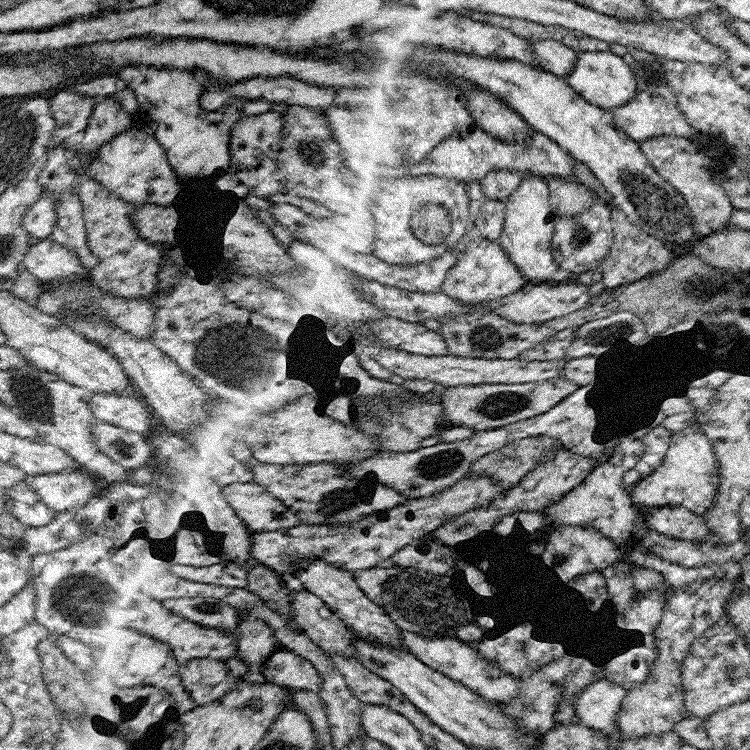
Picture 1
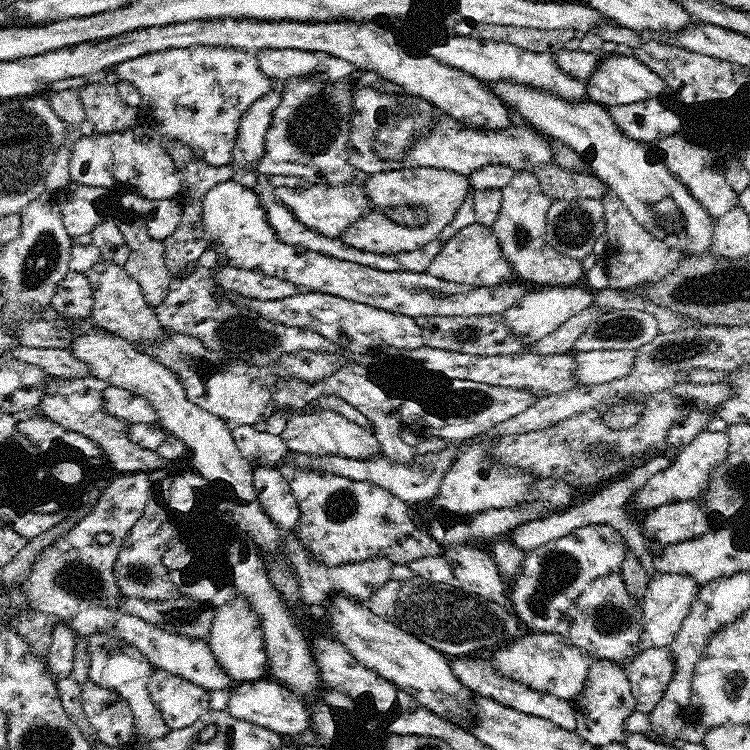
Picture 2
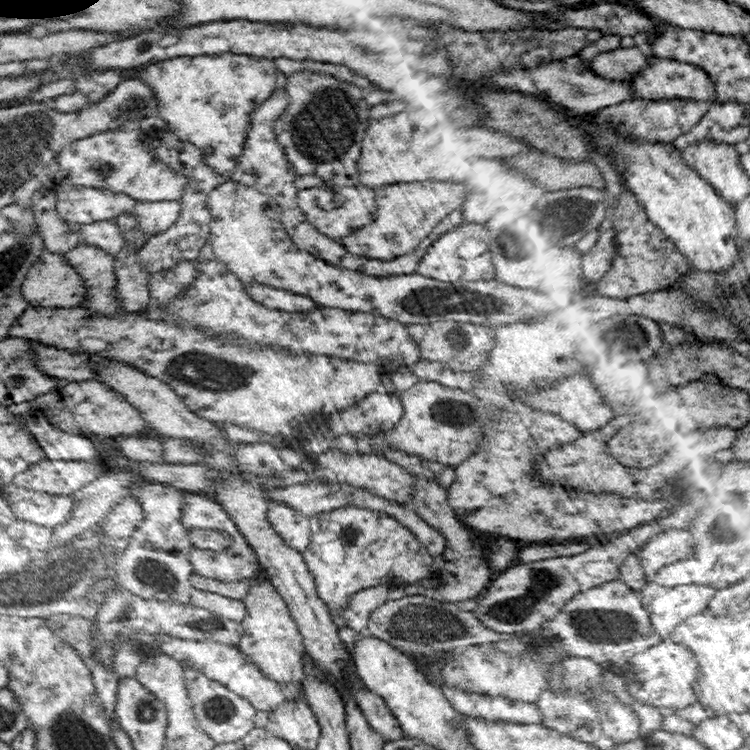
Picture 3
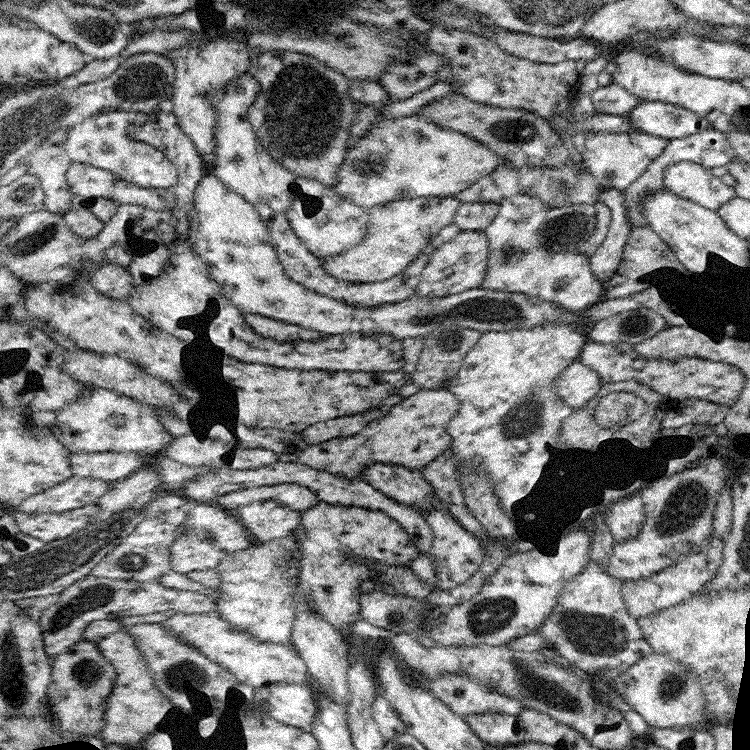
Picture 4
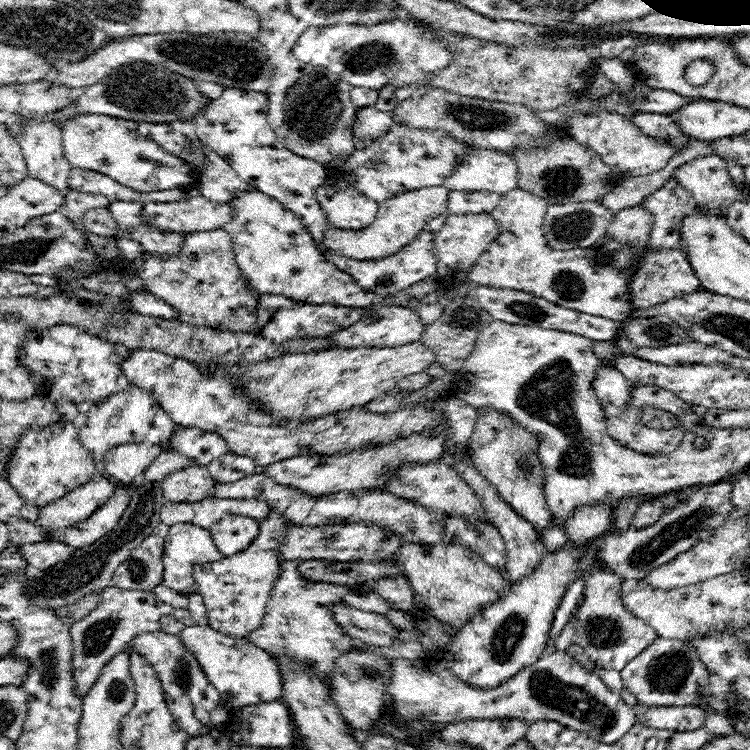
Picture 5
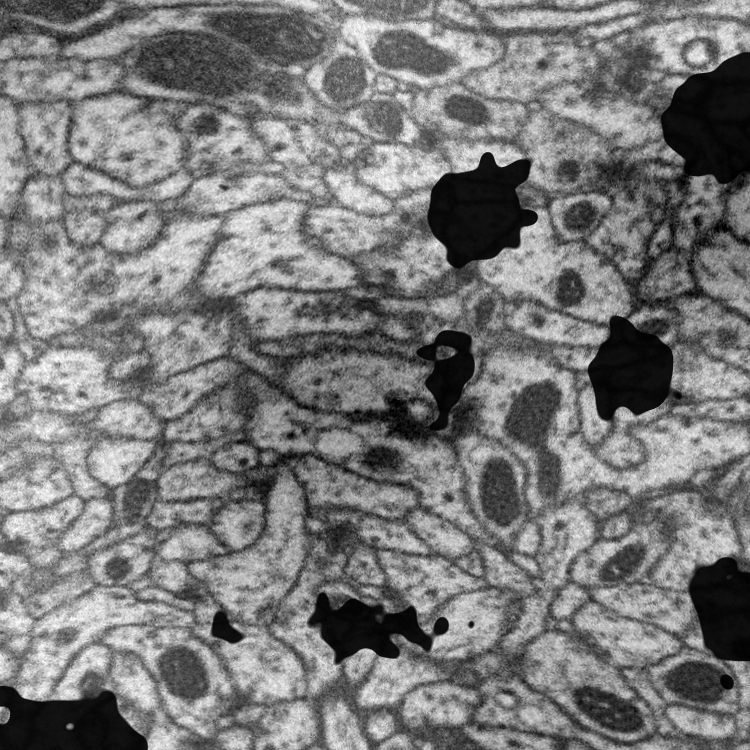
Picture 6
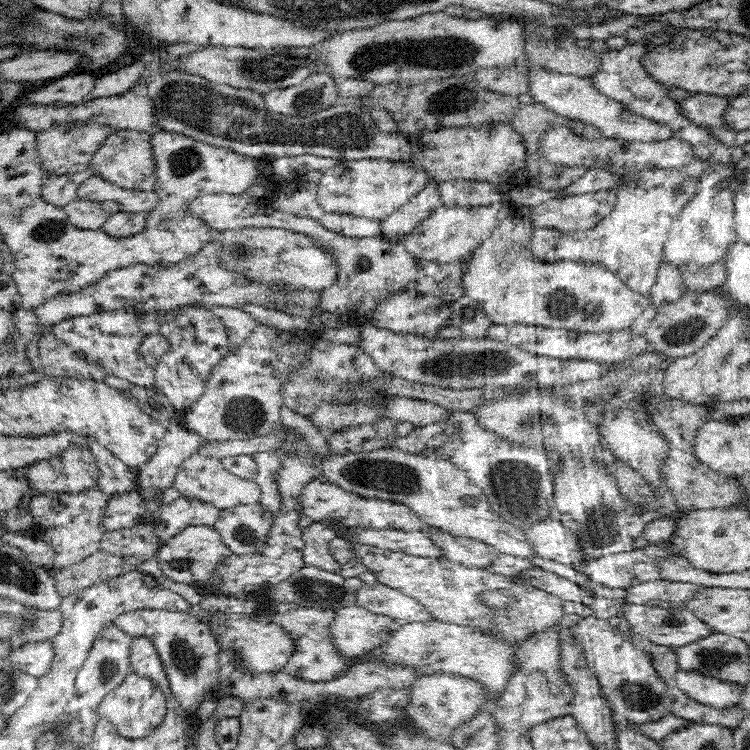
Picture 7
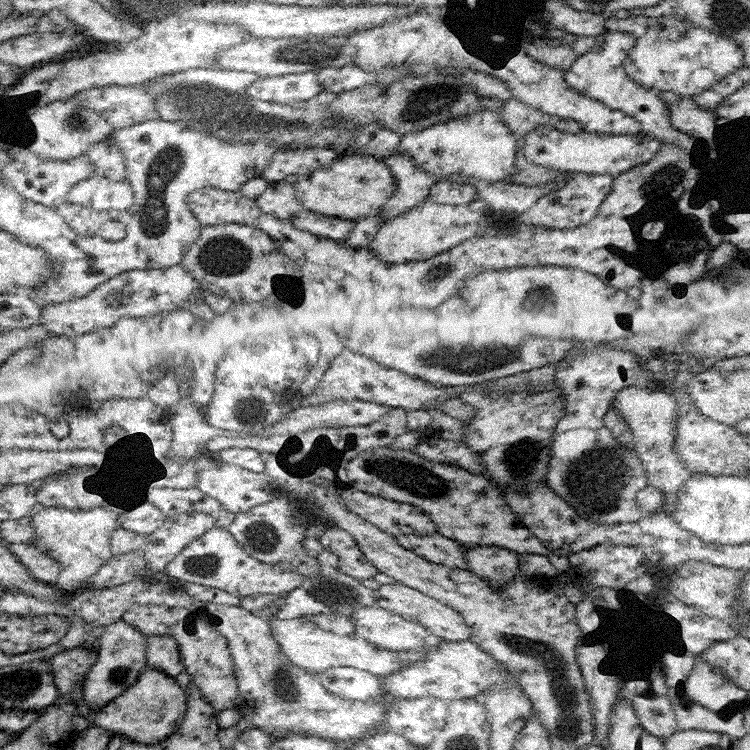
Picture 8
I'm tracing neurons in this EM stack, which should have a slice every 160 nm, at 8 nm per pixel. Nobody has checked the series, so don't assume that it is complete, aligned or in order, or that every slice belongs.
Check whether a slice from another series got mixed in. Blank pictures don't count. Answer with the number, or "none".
none

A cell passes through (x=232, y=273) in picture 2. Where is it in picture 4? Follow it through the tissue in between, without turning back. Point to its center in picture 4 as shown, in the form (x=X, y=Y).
(x=269, y=329)

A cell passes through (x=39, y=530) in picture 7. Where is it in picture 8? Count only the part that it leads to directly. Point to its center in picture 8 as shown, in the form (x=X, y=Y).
(x=81, y=541)

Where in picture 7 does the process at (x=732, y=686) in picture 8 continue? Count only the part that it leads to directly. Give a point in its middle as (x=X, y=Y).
(x=708, y=690)

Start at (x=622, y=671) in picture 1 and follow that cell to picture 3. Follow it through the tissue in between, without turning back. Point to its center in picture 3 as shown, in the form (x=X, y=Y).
(x=667, y=676)

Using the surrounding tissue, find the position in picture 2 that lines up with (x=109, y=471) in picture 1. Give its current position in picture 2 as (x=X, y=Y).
(x=121, y=456)

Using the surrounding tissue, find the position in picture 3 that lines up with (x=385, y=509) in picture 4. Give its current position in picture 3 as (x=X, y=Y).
(x=392, y=519)

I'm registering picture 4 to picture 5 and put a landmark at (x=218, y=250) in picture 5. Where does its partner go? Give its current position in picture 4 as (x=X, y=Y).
(x=189, y=264)

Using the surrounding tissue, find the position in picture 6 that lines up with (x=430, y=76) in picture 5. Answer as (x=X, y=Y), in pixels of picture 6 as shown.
(x=443, y=71)

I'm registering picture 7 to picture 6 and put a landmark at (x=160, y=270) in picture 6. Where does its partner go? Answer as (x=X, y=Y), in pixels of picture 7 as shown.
(x=153, y=267)

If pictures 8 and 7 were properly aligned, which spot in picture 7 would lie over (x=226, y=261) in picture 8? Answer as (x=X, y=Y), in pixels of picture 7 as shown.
(x=245, y=256)

